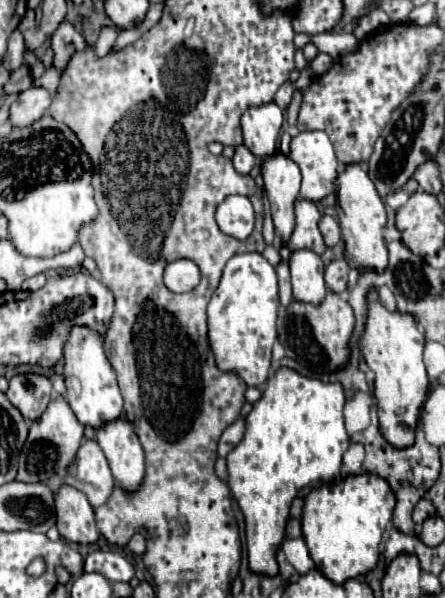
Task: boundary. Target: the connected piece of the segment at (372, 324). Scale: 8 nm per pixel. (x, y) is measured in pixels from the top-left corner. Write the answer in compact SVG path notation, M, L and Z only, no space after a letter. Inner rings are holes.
M372 291L370 311L366 321L366 331L362 337L362 355L368 367L374 371L374 399L380 417L380 433L398 449L410 447L414 441L414 429L418 423L420 405L426 399L428 391L428 373L422 361L424 333L418 329L416 319L404 313L390 313L378 299L378 293Z

